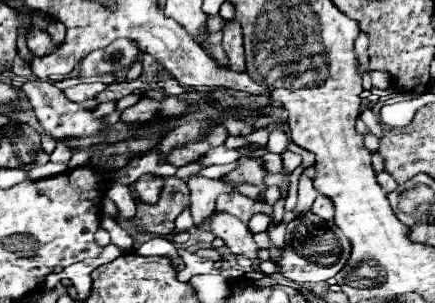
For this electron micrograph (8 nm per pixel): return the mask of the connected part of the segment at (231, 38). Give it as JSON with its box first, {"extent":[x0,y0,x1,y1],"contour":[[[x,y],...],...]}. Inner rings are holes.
{"extent":[223,20,245,72],"contour":[[[235,20],[223,26],[223,50],[231,60],[231,68],[237,72],[245,72],[245,58],[243,58],[243,32],[241,24]]]}

